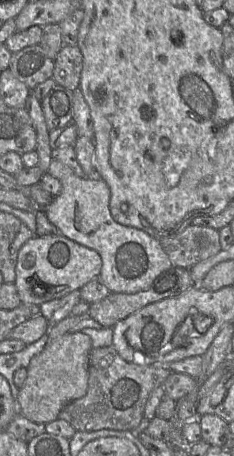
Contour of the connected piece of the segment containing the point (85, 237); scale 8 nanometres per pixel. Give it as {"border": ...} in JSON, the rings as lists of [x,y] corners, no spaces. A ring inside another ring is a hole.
{"border":[[[52,159],[48,173],[62,184],[60,194],[44,210],[61,234],[96,251],[102,259],[100,279],[111,293],[137,293],[147,290],[163,272],[173,267],[160,241],[146,232],[117,223],[111,216],[111,192],[107,183],[95,178],[79,178],[63,163]]]}

